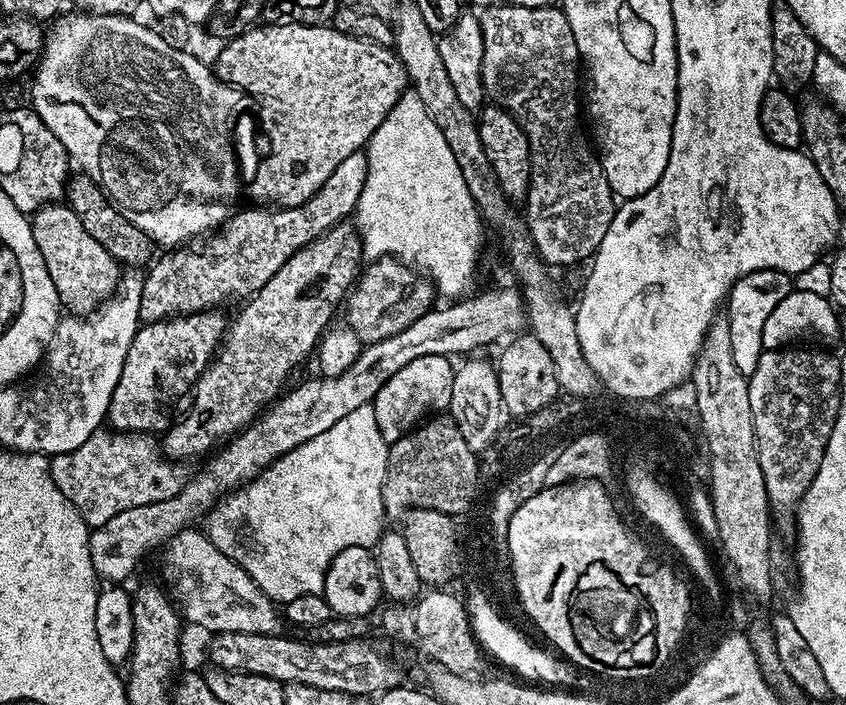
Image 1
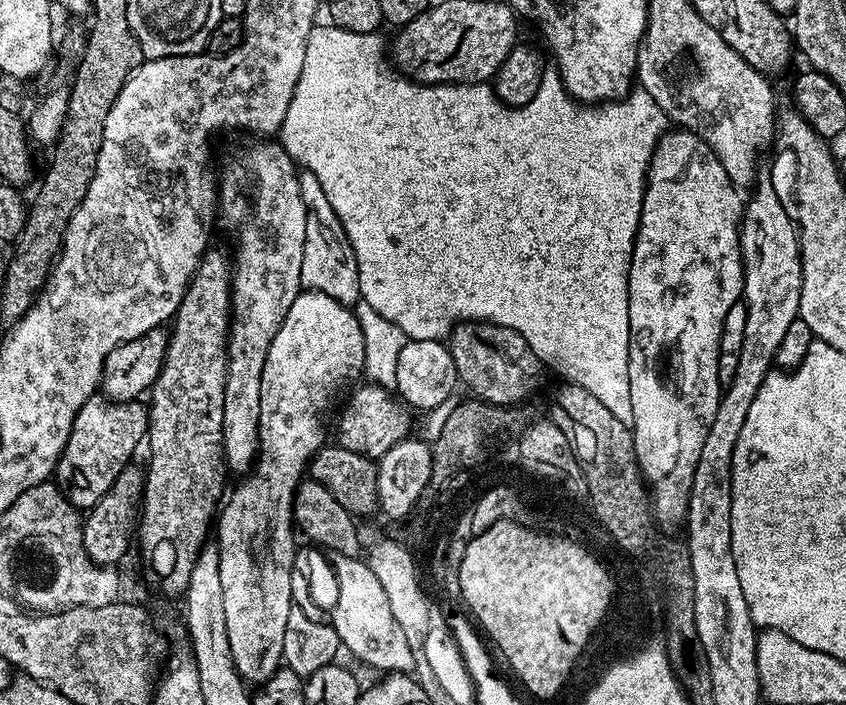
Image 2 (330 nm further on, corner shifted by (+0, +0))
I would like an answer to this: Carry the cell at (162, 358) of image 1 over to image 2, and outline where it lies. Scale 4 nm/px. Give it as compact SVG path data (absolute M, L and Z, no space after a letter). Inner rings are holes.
M103 394L88 399L78 410L70 438L56 462L55 483L68 501L78 510L91 510L102 494L110 490L114 478L123 468L129 467L136 447L141 447L148 434L148 408L140 402L119 404Z

